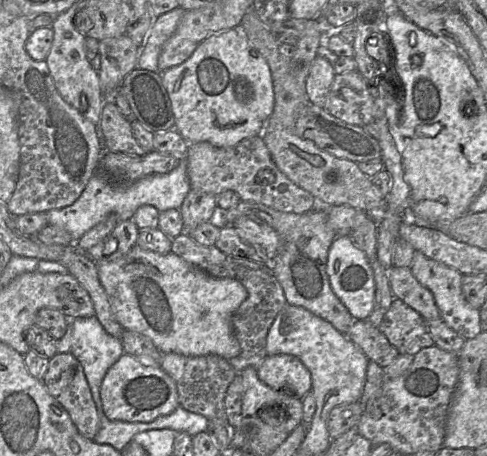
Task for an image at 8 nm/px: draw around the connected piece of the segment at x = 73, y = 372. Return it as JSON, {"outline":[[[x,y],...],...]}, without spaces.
{"outline":[[[71,352],[57,353],[49,359],[48,370],[42,380],[47,391],[68,412],[78,432],[93,440],[99,430],[99,414],[81,363]]]}

